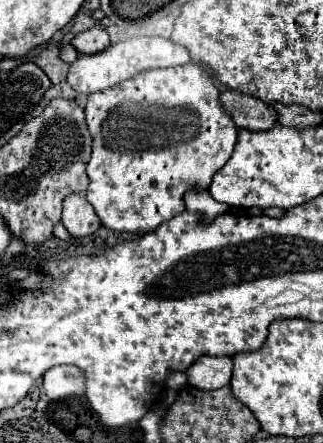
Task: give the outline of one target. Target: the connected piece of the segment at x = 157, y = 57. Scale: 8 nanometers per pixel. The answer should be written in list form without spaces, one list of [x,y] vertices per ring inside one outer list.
[[[133,37],[123,43],[111,45],[107,51],[97,55],[79,55],[69,69],[67,83],[79,93],[79,95],[91,95],[95,91],[103,91],[109,87],[115,87],[143,71],[149,69],[165,69],[175,65],[185,65],[189,61],[189,53],[185,47],[163,39],[163,37]]]

